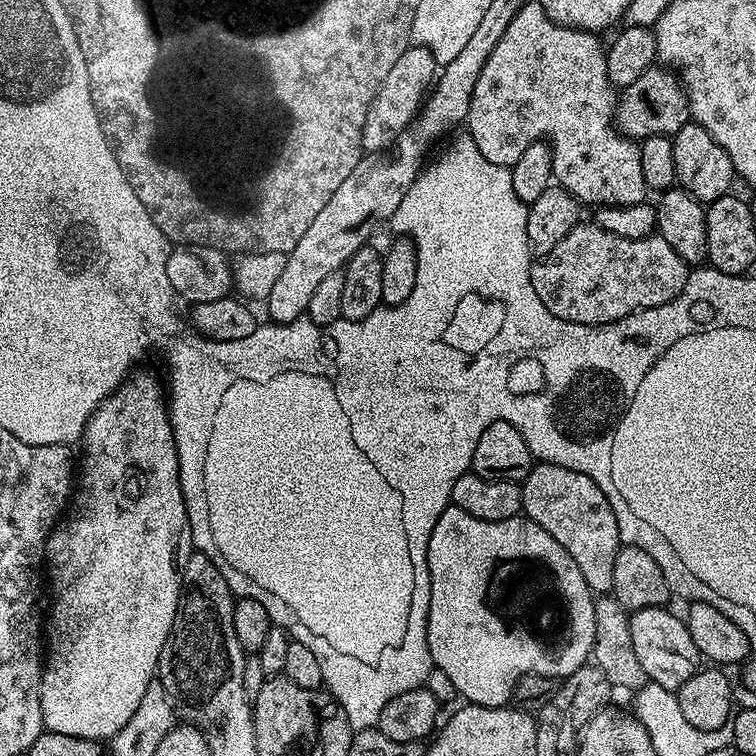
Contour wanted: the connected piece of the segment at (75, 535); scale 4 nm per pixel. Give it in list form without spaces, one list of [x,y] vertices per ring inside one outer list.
[[[136,370],[128,376],[119,388],[116,388],[94,410],[84,427],[82,445],[84,457],[78,460],[78,483],[74,488],[74,507],[70,515],[59,526],[53,528],[44,546],[46,557],[46,580],[52,583],[52,609],[46,612],[46,659],[40,673],[40,709],[47,731],[63,736],[73,736],[79,740],[107,741],[118,734],[126,722],[138,710],[146,686],[154,683],[160,666],[162,646],[174,626],[174,614],[180,601],[180,583],[184,580],[184,567],[188,557],[193,555],[192,531],[188,525],[188,511],[184,505],[184,495],[180,485],[180,463],[176,453],[176,435],[172,433],[170,408],[166,396],[156,389],[156,380],[148,372]]]

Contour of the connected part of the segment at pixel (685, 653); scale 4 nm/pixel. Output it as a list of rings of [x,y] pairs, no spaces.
[[[671,607],[643,608],[631,613],[630,639],[634,646],[634,654],[642,670],[646,670],[649,681],[657,688],[679,690],[683,684],[702,667],[702,657],[698,646],[694,646],[694,638],[690,638],[685,617],[675,616]]]

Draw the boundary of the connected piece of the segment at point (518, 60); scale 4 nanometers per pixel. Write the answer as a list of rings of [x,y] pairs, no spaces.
[[[539,2],[524,3],[518,10],[518,14],[514,14],[510,26],[506,26],[506,34],[502,34],[498,46],[494,46],[490,58],[486,58],[486,66],[482,66],[482,74],[478,74],[478,82],[474,86],[474,94],[470,98],[466,132],[472,138],[472,145],[476,147],[478,154],[482,154],[482,158],[486,158],[486,162],[494,162],[503,168],[508,168],[514,162],[518,162],[518,157],[522,154],[522,150],[526,150],[526,146],[546,141],[548,147],[552,149],[552,174],[555,183],[567,190],[575,200],[580,201],[581,205],[634,206],[645,203],[647,196],[644,195],[649,195],[650,189],[642,178],[642,158],[640,157],[639,143],[633,137],[625,136],[614,123],[618,92],[608,78],[606,44],[600,39],[601,37],[595,32],[583,32],[577,28],[567,28],[561,24],[556,24],[548,17],[546,10],[542,10]]]

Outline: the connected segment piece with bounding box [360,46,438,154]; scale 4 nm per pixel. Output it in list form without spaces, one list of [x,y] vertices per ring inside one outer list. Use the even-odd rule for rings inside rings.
[[[409,47],[398,62],[394,62],[390,74],[382,82],[380,89],[374,94],[370,106],[366,110],[366,122],[362,126],[361,149],[365,153],[375,154],[385,151],[395,144],[401,133],[408,128],[413,117],[420,111],[436,77],[438,65],[436,59],[425,48]]]

